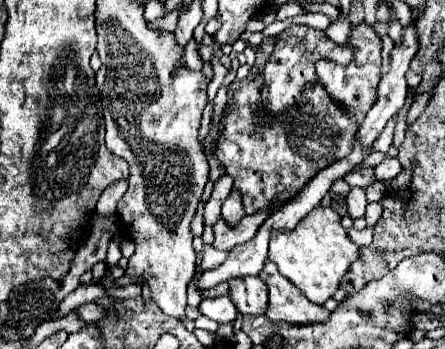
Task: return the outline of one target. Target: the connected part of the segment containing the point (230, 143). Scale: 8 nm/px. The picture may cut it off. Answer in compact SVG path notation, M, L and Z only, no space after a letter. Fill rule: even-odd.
M277 36L265 38L255 52L255 76L252 80L240 80L228 86L229 114L225 130L217 142L217 156L223 162L227 174L235 178L235 190L243 196L245 214L255 214L259 208L271 208L277 202L285 202L295 196L315 172L331 166L335 160L347 156L355 146L357 124L343 112L343 108L329 96L323 84L307 84L303 96L295 108L303 112L305 106L313 106L315 116L307 116L305 124L255 124L255 112L263 112L261 88L263 66L273 54Z

